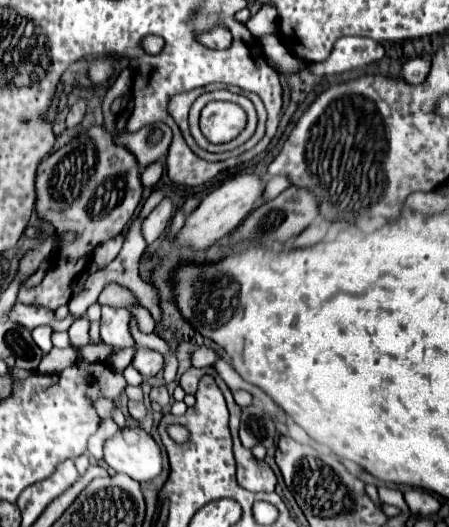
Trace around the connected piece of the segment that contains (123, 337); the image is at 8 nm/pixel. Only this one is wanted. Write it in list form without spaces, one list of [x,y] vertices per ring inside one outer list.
[[[102,307],[102,323],[100,323],[100,335],[102,341],[122,349],[122,347],[134,347],[134,339],[128,331],[130,313],[128,309],[114,309],[114,307]]]

